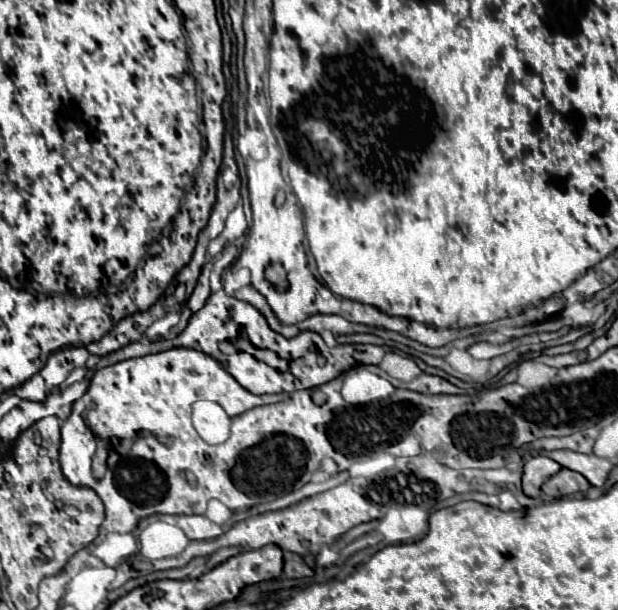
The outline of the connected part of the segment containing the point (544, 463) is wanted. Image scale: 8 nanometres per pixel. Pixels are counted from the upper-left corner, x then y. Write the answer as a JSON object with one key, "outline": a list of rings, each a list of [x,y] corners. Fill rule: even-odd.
{"outline":[[[537,455],[529,459],[523,467],[523,493],[529,497],[535,497],[541,485],[559,471],[561,471],[561,465],[545,455]]]}

